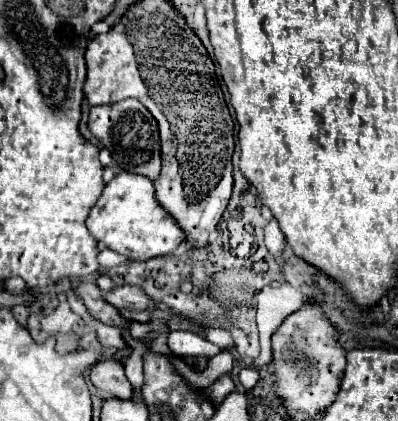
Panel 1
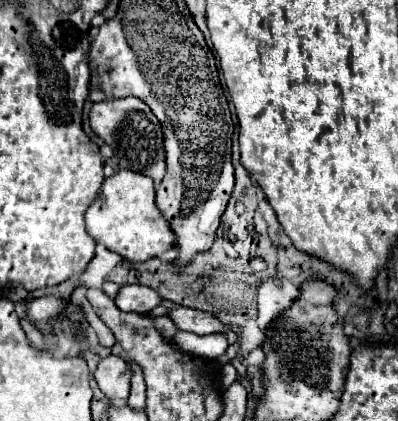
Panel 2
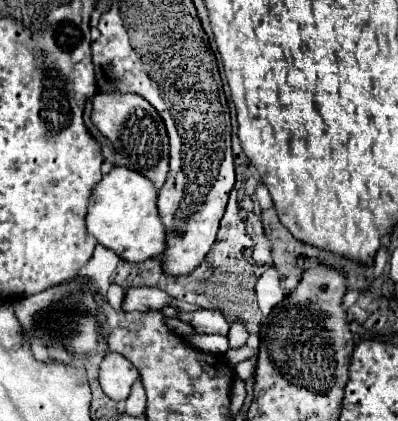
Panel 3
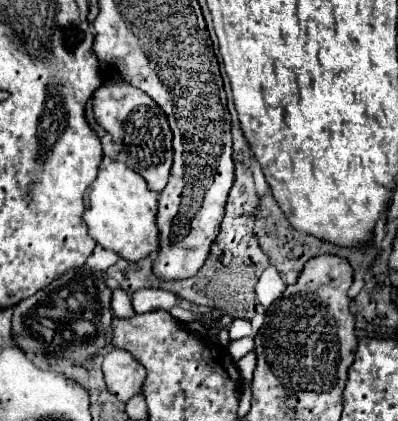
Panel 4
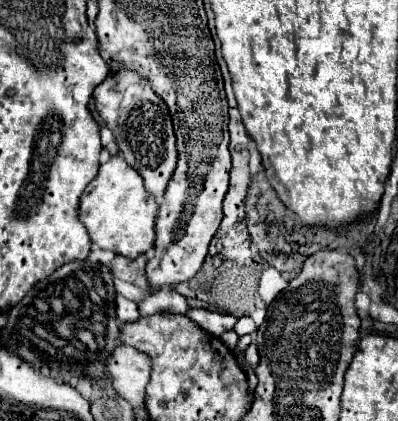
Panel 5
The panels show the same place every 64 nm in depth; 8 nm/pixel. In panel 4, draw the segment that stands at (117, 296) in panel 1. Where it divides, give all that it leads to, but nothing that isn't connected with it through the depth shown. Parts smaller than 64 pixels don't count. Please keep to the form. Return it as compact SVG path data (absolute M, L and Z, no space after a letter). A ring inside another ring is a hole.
M142 288L142 290L136 290L130 294L130 300L132 300L132 308L138 312L138 314L144 314L144 312L150 312L150 310L170 310L172 306L176 306L176 296L168 290L162 290L162 288Z

